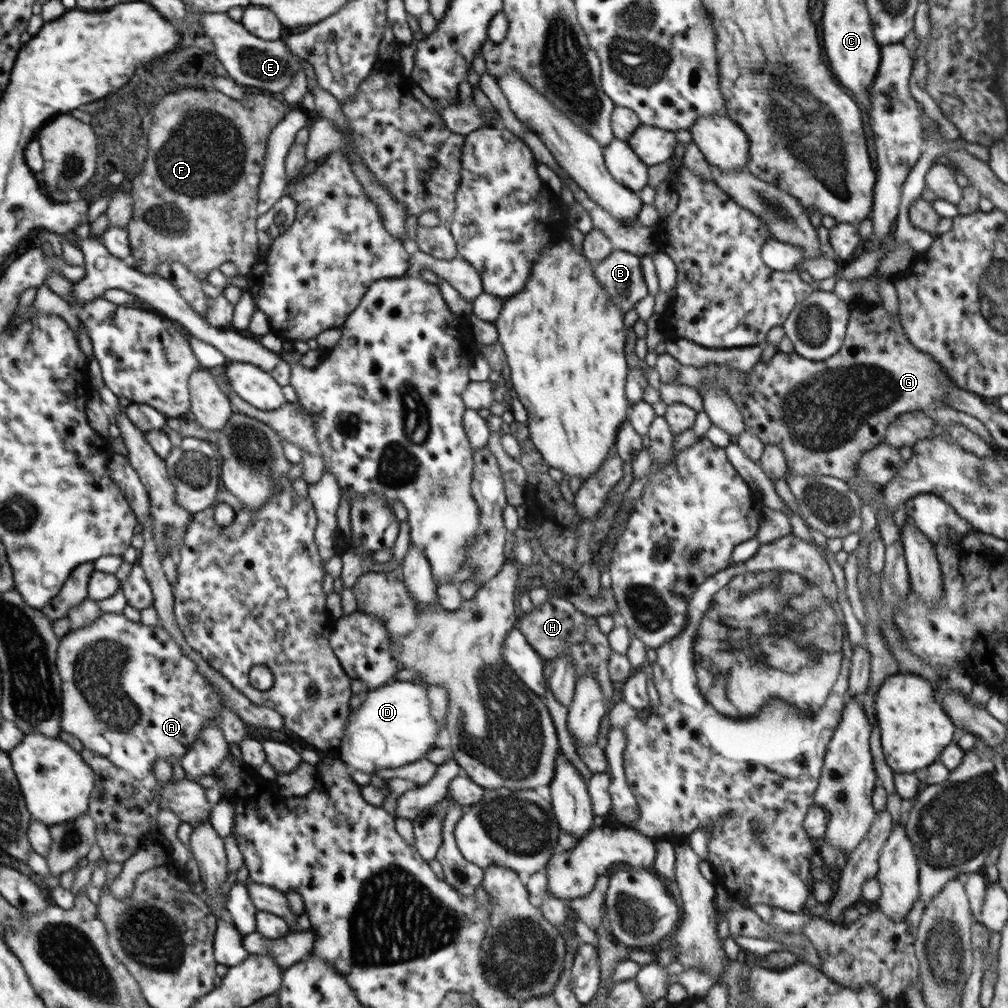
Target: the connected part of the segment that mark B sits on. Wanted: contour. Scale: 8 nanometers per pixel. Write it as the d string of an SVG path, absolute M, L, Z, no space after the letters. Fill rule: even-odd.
M613 249L613 251L602 261L594 266L594 274L602 288L609 294L609 299L625 315L637 302L649 295L640 257L628 251Z

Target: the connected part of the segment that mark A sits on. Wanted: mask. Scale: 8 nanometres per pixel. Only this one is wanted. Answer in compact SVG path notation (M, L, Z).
M103 613L103 616L98 618L96 621L94 621L92 624L88 626L83 626L81 629L78 630L72 630L69 631L69 633L66 636L63 636L59 639L59 645L57 650L57 671L59 672L62 684L62 706L63 711L61 714L60 724L61 724L61 730L64 732L68 732L68 734L73 734L82 742L83 748L87 748L88 750L91 750L92 752L95 752L96 754L99 754L100 756L106 757L110 762L113 762L118 768L127 770L134 778L142 780L143 778L146 778L150 772L153 772L153 762L158 757L164 757L167 758L167 761L174 766L174 764L180 763L181 758L188 752L188 749L197 741L197 738L199 737L199 732L204 728L206 725L211 725L212 723L216 723L217 725L220 725L220 728L222 729L224 738L230 743L236 743L240 744L242 740L248 736L246 733L246 730L244 729L246 727L246 723L233 711L230 710L228 706L225 706L225 702L221 701L221 695L217 691L217 688L214 688L211 685L211 682L205 677L202 676L197 671L197 666L195 665L195 662L192 658L189 657L188 654L184 654L183 650L181 649L181 646L178 646L177 642L174 642L174 639L166 632L166 629L163 628L161 625L159 626L146 626L144 622L139 621L138 623L133 623L132 621L126 619L126 617L123 614L116 614L116 613Z

